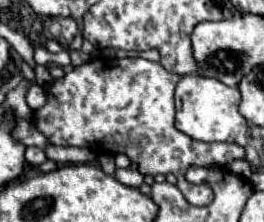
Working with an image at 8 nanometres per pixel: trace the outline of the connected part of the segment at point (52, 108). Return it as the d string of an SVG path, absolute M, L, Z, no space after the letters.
M126 57L126 59L110 59L110 61L100 61L100 59L90 59L88 63L74 67L70 73L64 77L52 81L46 87L48 101L42 109L34 111L32 123L34 127L46 135L46 139L54 145L72 145L72 147L86 147L90 151L108 151L112 155L124 153L138 165L138 171L142 175L166 175L174 173L178 179L178 189L184 193L186 201L192 205L208 205L212 201L212 189L208 183L188 183L186 181L186 171L188 167L226 167L228 163L236 159L246 157L246 149L234 143L202 143L186 133L178 131L174 127L174 89L178 83L178 75L166 71L160 63L146 61L142 57Z

